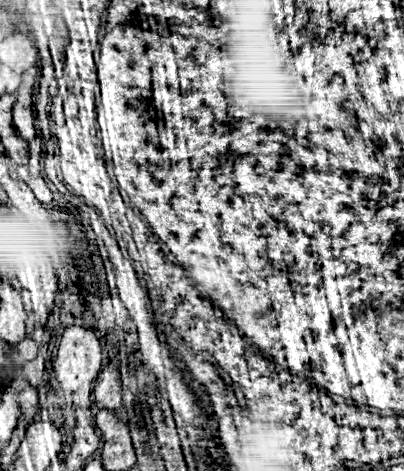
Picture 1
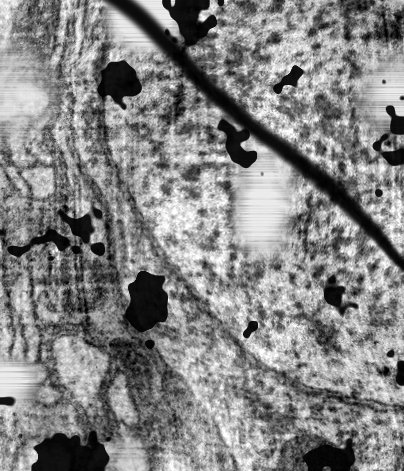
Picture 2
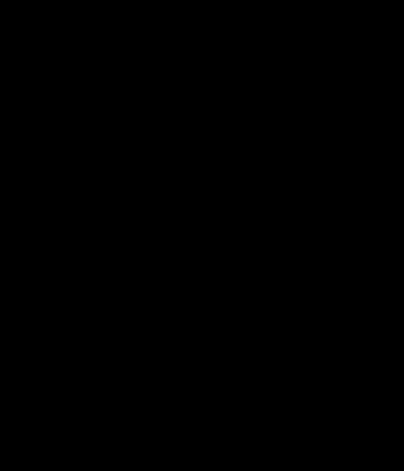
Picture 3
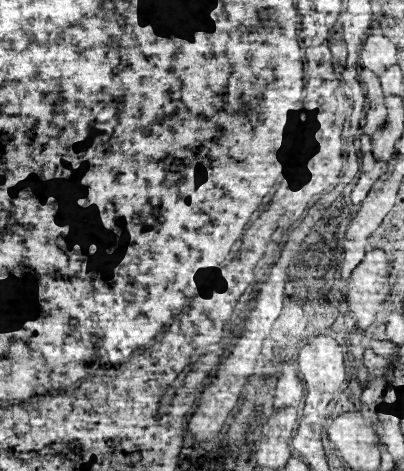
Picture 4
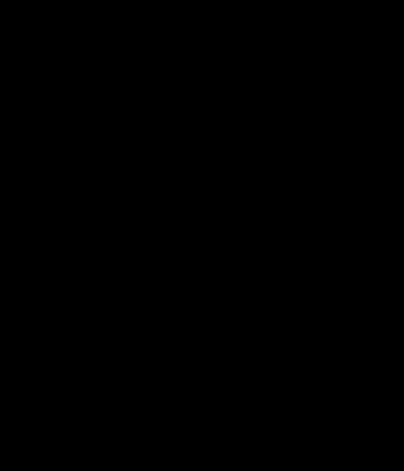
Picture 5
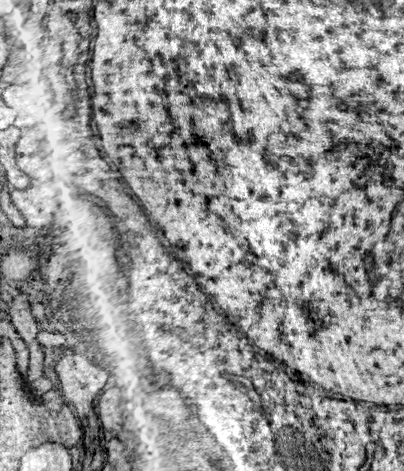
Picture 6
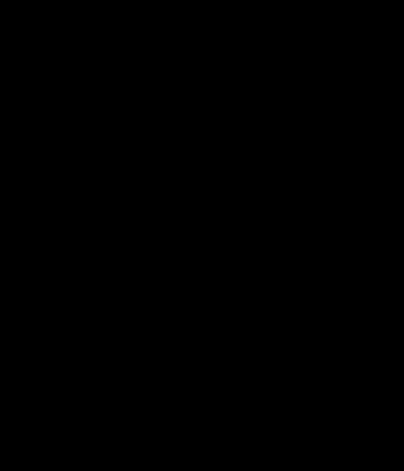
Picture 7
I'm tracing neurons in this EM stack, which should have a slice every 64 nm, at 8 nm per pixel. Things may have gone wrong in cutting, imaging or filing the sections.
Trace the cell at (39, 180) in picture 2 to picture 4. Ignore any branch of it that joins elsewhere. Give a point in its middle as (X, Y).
(371, 170)

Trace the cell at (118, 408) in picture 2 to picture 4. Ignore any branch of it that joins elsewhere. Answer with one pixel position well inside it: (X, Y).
(289, 390)

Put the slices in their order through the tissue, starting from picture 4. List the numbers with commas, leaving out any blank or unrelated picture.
4, 1, 6, 2

